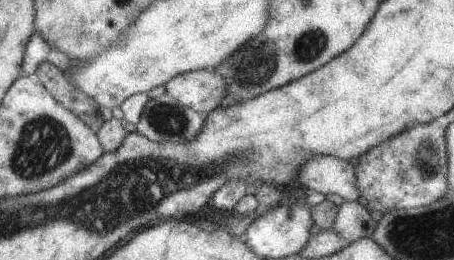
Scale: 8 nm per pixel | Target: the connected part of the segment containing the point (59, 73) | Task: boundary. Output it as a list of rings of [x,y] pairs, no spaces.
[[[45,61],[40,63],[36,75],[39,82],[72,113],[75,113],[94,133],[105,122],[100,113],[100,105],[88,94],[84,94],[72,85],[65,77],[65,73],[53,63]]]

